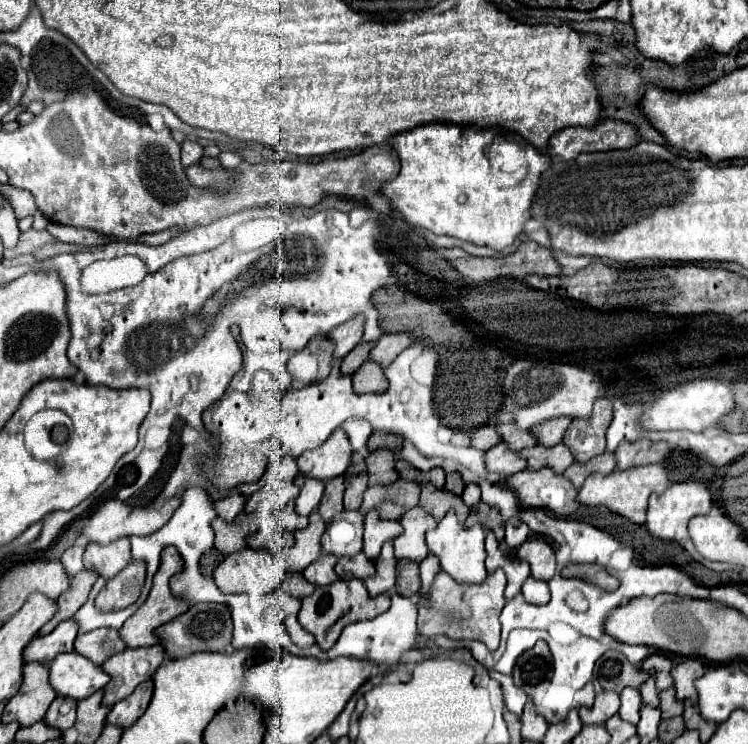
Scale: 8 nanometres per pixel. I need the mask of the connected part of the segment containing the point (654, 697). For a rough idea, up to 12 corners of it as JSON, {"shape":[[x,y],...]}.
{"shape":[[652,677],[640,687],[642,703],[658,707],[658,689]]}

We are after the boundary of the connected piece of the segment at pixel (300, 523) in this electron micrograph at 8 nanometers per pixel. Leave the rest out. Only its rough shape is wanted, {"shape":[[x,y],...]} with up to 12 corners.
{"shape":[[294,501],[274,515],[274,525],[290,533],[304,529],[308,517],[294,513]]}

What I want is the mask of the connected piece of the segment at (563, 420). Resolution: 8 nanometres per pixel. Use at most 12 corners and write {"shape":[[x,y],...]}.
{"shape":[[570,417],[540,423],[530,433],[538,445],[554,447],[562,441]]}

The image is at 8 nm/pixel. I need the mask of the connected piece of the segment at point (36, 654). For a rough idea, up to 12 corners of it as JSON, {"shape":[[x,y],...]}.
{"shape":[[64,621],[52,633],[32,639],[24,663],[50,663],[72,651],[76,623]]}

